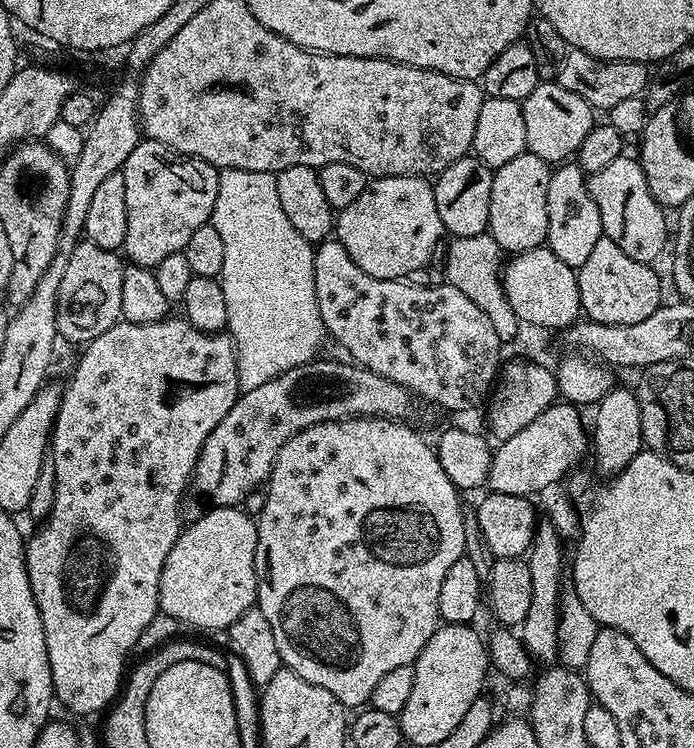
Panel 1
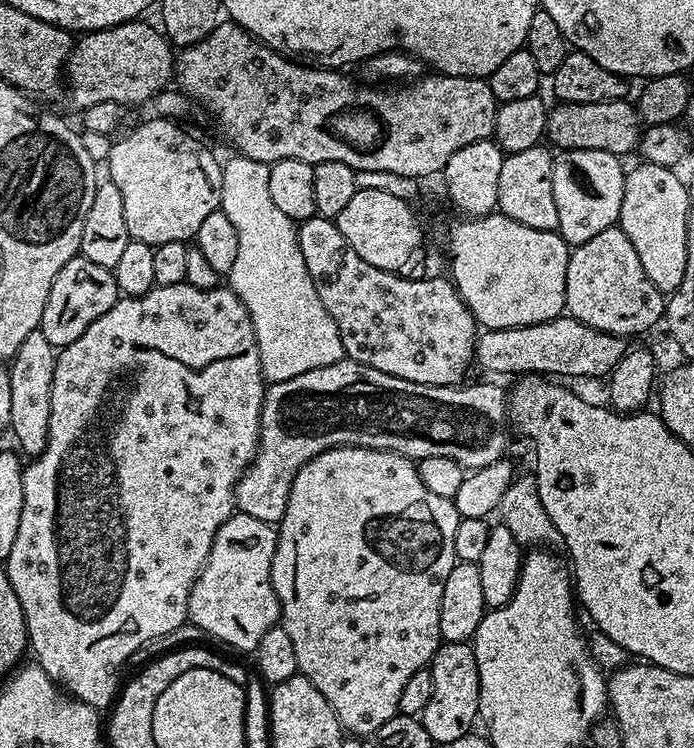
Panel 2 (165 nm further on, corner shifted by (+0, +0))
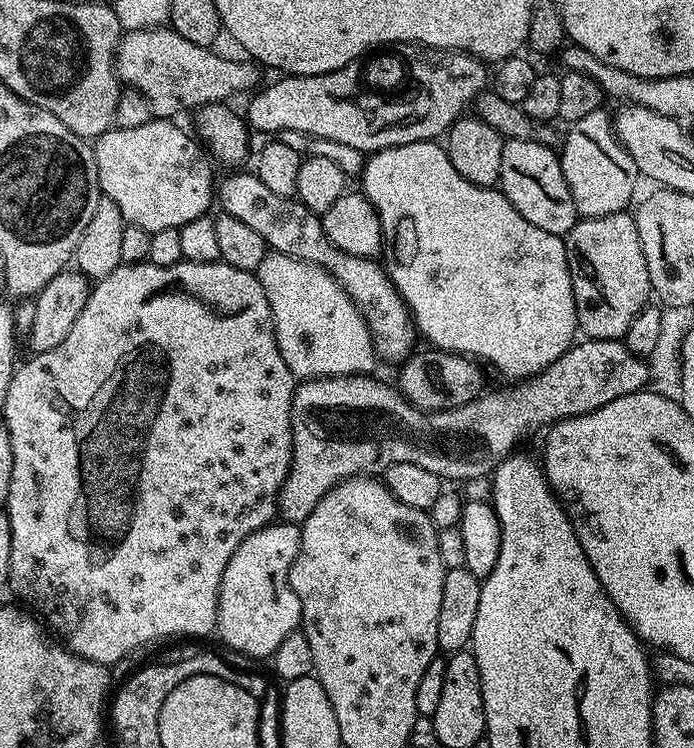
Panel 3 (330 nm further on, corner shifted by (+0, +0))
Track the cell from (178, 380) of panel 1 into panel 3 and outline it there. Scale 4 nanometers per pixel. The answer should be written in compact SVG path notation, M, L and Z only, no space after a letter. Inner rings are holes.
M183 259L174 266L154 266L147 262L121 264L113 272L106 274L106 278L97 280L91 285L86 298L86 306L82 306L82 314L78 314L74 326L70 326L70 334L66 334L66 338L62 338L62 342L58 342L58 346L54 346L54 350L37 352L29 357L25 364L23 361L13 372L10 378L10 390L6 390L6 406L2 410L2 416L4 416L2 427L10 434L10 446L14 450L14 475L10 477L10 494L6 505L6 511L10 518L10 570L8 571L7 587L12 588L14 595L21 596L25 600L23 603L59 637L69 652L95 664L113 666L112 664L118 663L123 656L130 655L135 648L140 648L143 644L150 643L151 640L160 640L163 636L209 635L211 637L216 631L218 594L220 593L222 574L226 570L226 562L230 562L234 550L238 550L238 546L242 546L242 542L247 536L254 534L260 528L265 528L267 524L271 524L277 519L276 496L284 484L292 461L292 399L296 393L298 380L293 376L290 366L286 366L286 362L282 362L282 354L276 345L276 336L272 333L270 306L266 292L262 290L260 285L260 279L255 272L238 270L220 260L190 262Z

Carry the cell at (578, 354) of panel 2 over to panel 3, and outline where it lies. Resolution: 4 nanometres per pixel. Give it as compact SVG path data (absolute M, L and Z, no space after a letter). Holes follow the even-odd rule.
M413 351L412 355L399 365L400 395L405 396L415 408L424 412L461 408L485 391L484 372L480 369L483 367L475 359L462 356L458 352L420 351Z

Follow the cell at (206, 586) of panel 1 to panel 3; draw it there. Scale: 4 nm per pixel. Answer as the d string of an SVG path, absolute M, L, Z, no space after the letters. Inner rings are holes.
M273 522L250 534L234 550L230 562L226 562L226 570L222 574L220 593L218 594L218 610L216 611L215 635L225 644L225 649L240 653L244 657L264 656L270 658L278 645L286 638L286 634L300 628L300 599L290 586L290 570L292 563L300 552L300 525L287 522Z

